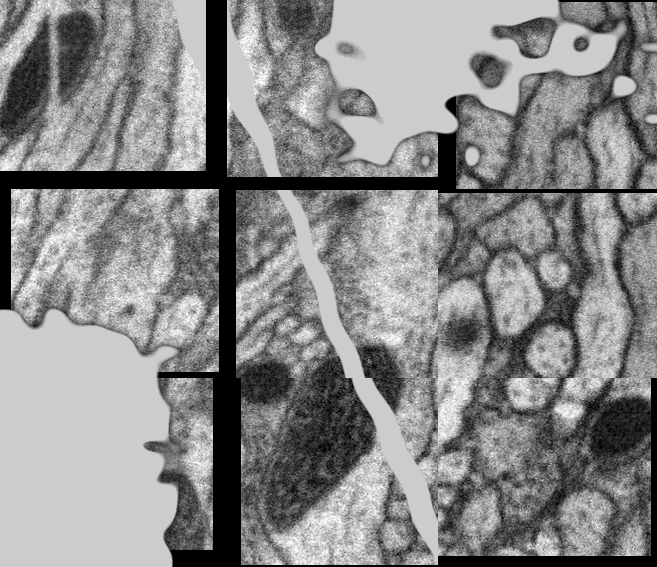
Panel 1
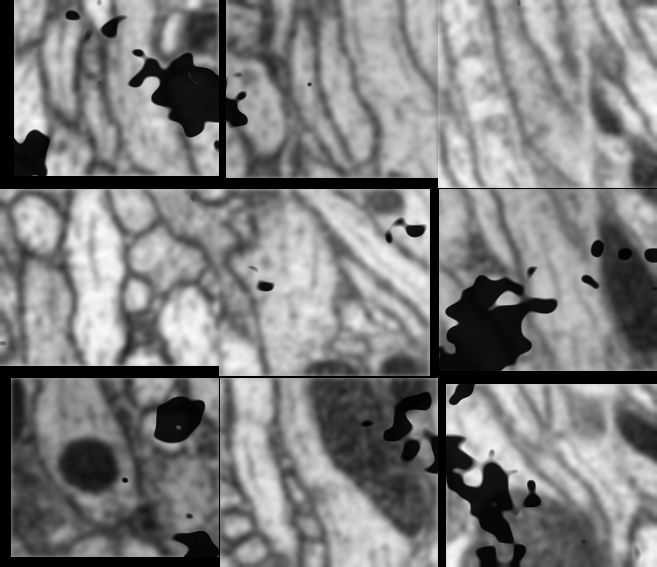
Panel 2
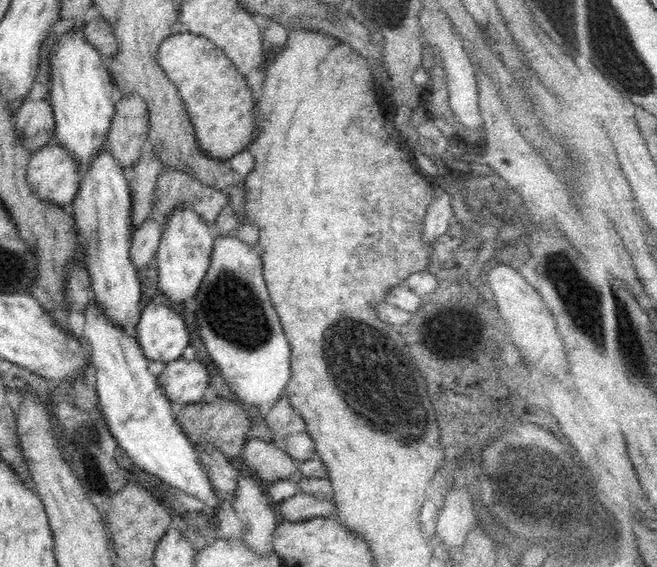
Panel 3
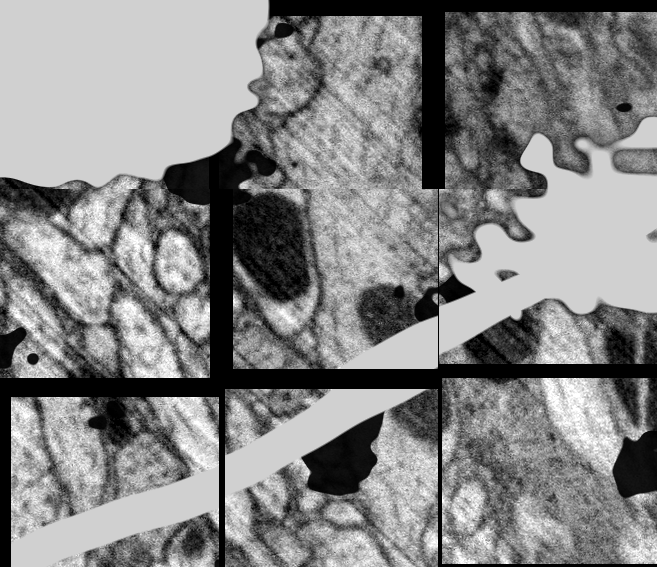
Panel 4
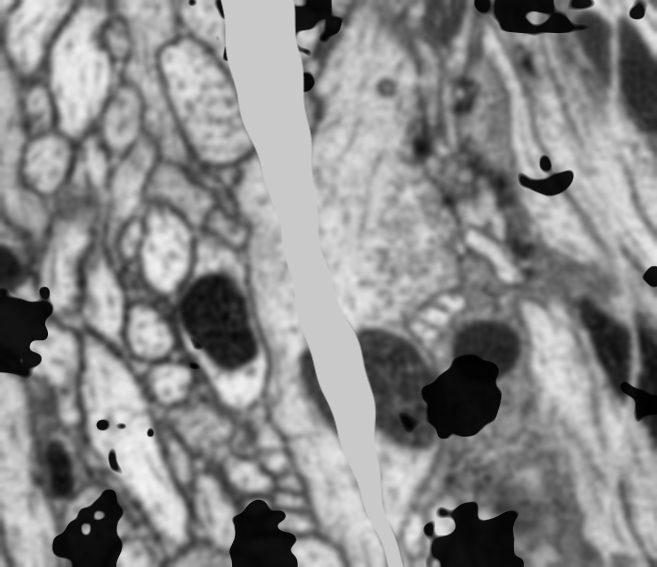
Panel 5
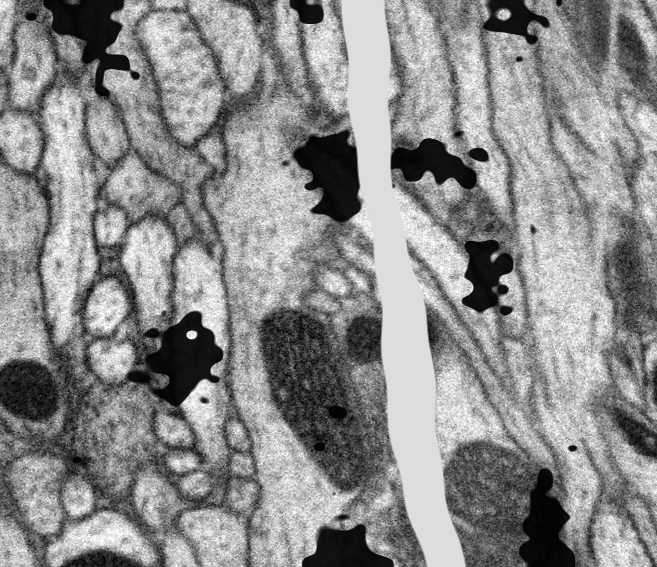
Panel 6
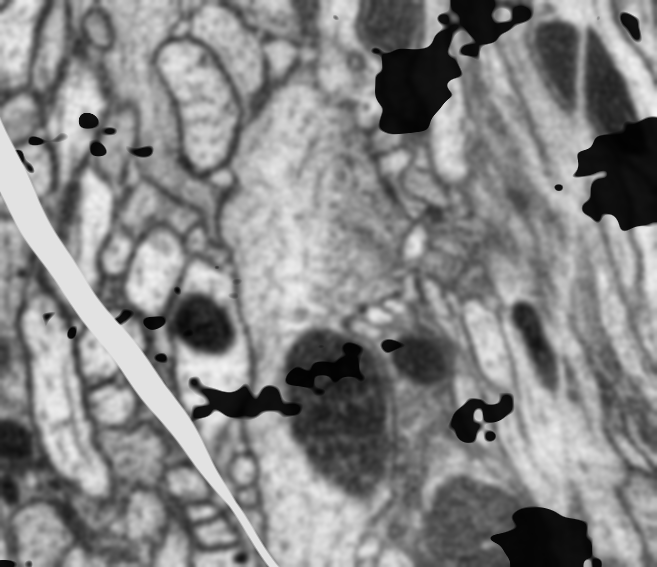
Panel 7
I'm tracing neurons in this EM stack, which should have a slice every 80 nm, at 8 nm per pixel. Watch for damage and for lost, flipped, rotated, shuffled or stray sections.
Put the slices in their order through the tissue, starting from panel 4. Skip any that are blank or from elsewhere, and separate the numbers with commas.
4, 5, 3, 7, 1, 6, 2

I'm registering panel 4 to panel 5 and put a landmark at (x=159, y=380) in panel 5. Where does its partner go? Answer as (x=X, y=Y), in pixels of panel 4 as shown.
(x=185, y=320)

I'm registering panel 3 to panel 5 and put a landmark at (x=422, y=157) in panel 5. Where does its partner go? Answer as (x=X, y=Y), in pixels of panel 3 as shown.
(x=394, y=139)

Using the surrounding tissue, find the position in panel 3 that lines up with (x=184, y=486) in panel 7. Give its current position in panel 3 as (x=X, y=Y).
(x=257, y=463)

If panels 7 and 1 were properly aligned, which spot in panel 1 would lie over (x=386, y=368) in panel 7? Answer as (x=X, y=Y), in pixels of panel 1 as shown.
(x=294, y=391)

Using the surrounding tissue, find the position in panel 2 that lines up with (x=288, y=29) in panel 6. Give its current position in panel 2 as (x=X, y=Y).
(x=305, y=72)

